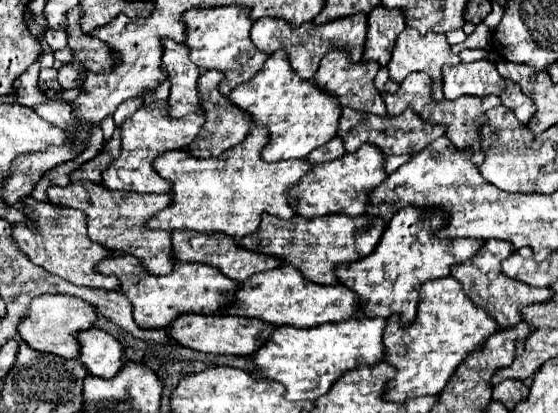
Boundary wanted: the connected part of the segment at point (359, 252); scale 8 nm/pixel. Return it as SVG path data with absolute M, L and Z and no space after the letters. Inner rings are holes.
M263 214L261 226L257 232L237 240L241 246L253 250L253 252L263 252L263 254L273 254L311 280L311 282L321 282L321 284L339 284L339 278L335 276L335 268L341 264L351 264L357 262L365 256L369 256L375 246L379 244L385 222L379 218L369 218L369 216L357 216L349 218L343 214L331 214L331 216L319 216L319 218L305 218L305 216L295 216L291 220L281 220L271 214ZM361 228L367 228L361 232Z

